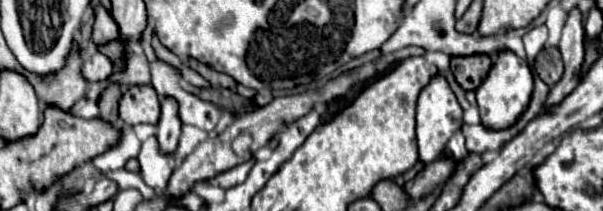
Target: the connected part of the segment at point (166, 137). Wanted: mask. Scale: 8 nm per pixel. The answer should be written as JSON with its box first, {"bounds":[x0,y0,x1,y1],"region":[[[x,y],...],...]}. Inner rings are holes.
{"bounds":[156,96,180,152],"region":[[[160,96],[160,104],[162,104],[162,114],[160,114],[160,122],[158,122],[158,132],[156,138],[160,142],[162,152],[174,152],[178,146],[178,138],[180,138],[180,116],[178,116],[178,102],[170,96]]]}

